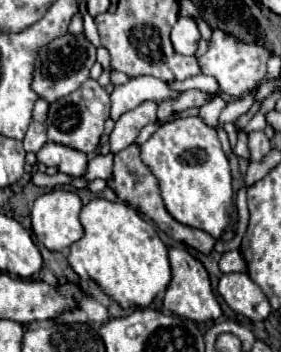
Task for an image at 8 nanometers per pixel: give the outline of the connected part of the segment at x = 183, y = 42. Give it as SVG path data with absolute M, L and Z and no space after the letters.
M180 17L178 23L172 29L172 45L180 55L194 55L198 49L200 31L196 25L196 19L192 17Z

